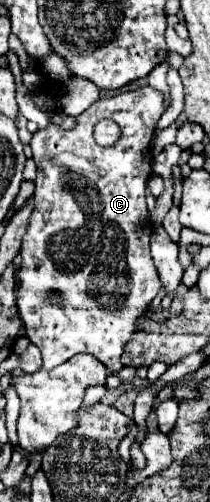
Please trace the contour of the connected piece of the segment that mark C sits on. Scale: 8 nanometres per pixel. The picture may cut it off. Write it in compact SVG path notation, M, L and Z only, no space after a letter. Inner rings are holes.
M143 86L115 98L99 98L93 106L75 116L71 130L49 120L49 126L37 130L31 138L33 160L37 164L35 208L21 246L23 262L17 272L17 306L27 338L43 354L45 370L67 362L75 354L91 354L109 370L117 372L123 366L119 360L121 350L135 330L135 320L147 310L161 288L157 268L149 254L153 224L149 220L145 194L147 180L153 174L151 140L163 112L163 94L151 86ZM101 118L111 118L121 126L121 138L113 148L101 148L93 138L93 126ZM49 290L61 292L61 308L47 308Z

